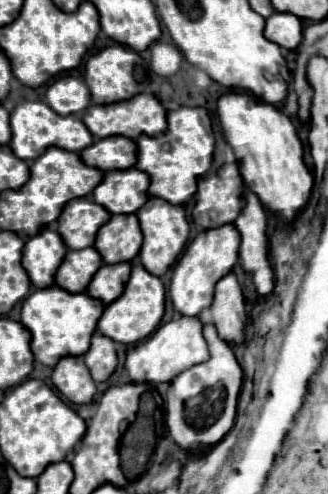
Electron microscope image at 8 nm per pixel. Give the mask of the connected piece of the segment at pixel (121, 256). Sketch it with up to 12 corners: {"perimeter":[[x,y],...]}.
{"perimeter":[[136,214],[112,216],[94,248],[106,264],[130,262],[142,246]]}

